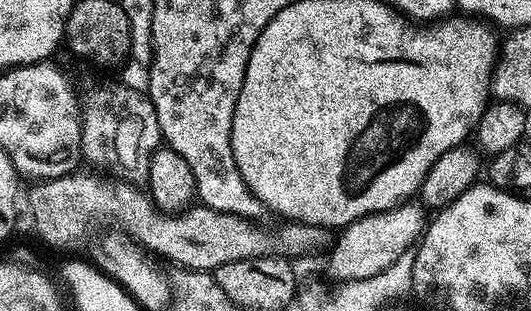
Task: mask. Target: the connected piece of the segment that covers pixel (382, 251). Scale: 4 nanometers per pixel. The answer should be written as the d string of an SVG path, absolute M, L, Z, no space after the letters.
M408 200L379 213L366 214L342 229L329 252L331 270L339 280L368 278L383 271L383 262L393 264L401 252L412 249L423 237L429 221L424 207L418 201Z

